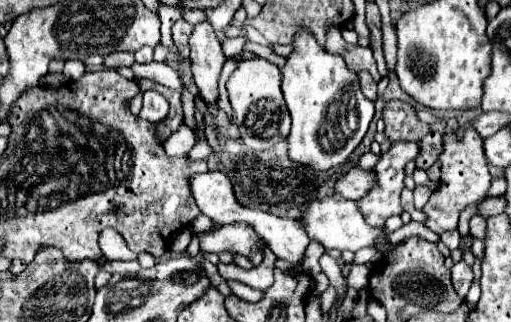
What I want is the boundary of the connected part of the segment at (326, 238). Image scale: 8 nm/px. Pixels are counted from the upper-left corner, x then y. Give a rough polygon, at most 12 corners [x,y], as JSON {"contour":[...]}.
{"contour":[[340,195],[300,207],[300,221],[324,249],[370,247],[370,227],[356,201]]}

